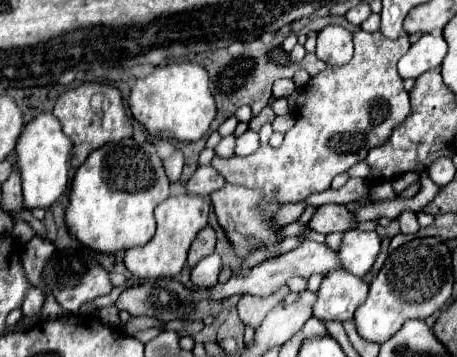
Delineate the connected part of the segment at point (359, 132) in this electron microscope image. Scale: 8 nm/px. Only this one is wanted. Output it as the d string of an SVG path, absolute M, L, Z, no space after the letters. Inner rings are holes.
M358 30L354 34L354 56L346 66L328 66L324 72L314 76L308 86L308 102L304 108L300 108L294 118L296 124L292 130L286 132L284 142L280 148L272 146L262 146L250 156L232 156L232 158L214 158L212 166L232 184L240 184L246 188L262 188L264 196L268 200L276 200L280 204L286 202L300 202L306 200L314 192L324 192L330 188L334 176L346 172L354 164L362 162L368 152L374 146L380 146L388 140L392 130L406 120L410 114L410 100L408 92L402 86L402 78L396 72L396 64L402 58L402 54L408 52L410 40L408 34L404 32L396 40L384 38L380 32L368 34L364 30Z

